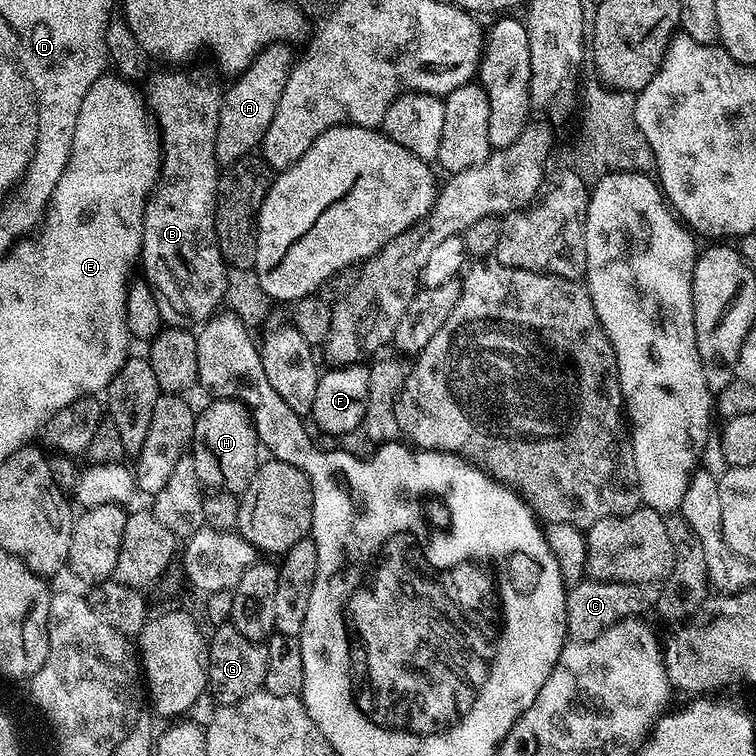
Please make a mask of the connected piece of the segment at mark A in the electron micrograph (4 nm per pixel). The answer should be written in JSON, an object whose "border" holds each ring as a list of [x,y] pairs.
{"border":[[[287,43],[271,44],[252,59],[245,72],[239,73],[236,80],[220,98],[218,114],[218,134],[214,138],[214,154],[217,165],[232,164],[238,158],[255,153],[264,143],[266,126],[278,110],[278,98],[286,90],[286,78],[292,72],[294,55]]]}

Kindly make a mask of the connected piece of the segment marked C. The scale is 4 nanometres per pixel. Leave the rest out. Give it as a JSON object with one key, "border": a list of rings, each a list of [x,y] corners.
{"border":[[[584,578],[579,584],[569,587],[566,592],[566,630],[568,631],[568,640],[573,644],[578,642],[594,642],[594,638],[598,638],[598,634],[602,634],[606,630],[610,630],[610,626],[614,626],[620,620],[631,620],[639,617],[641,614],[648,614],[644,612],[652,612],[656,607],[656,599],[660,596],[660,588],[654,584],[631,584],[630,582],[614,582],[613,580],[593,580],[591,578]]]}

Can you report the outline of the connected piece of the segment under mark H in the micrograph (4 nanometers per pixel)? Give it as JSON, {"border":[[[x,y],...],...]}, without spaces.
{"border":[[[216,398],[211,402],[213,404],[199,409],[190,455],[194,458],[194,467],[198,470],[201,484],[212,490],[239,494],[246,490],[262,456],[256,428],[252,424],[252,414],[239,400]]]}

